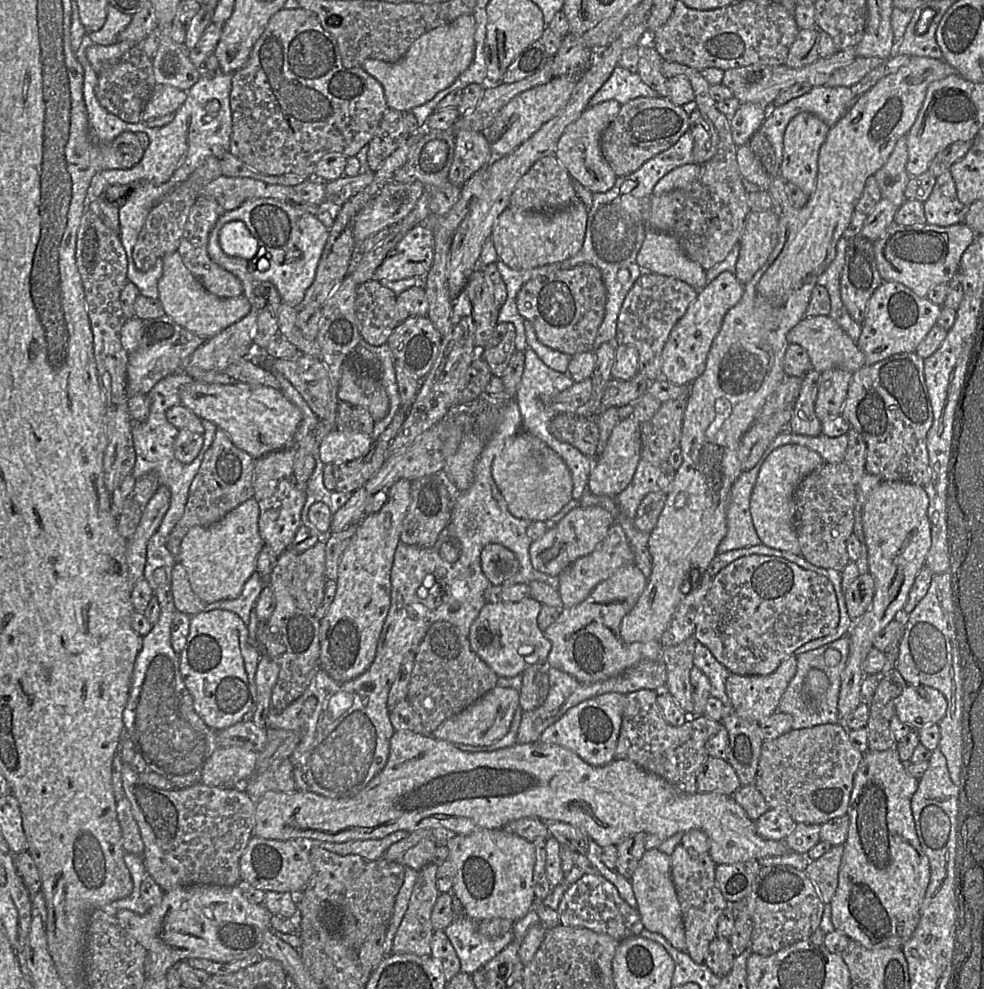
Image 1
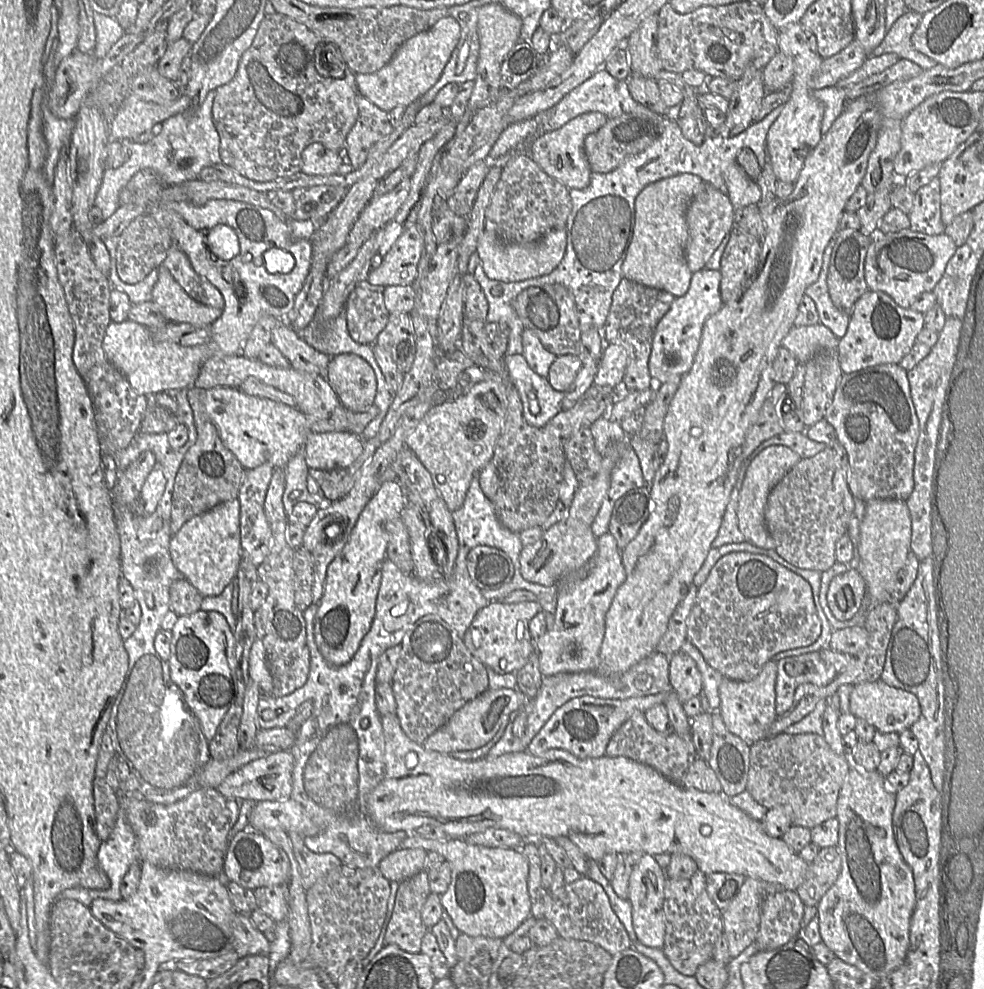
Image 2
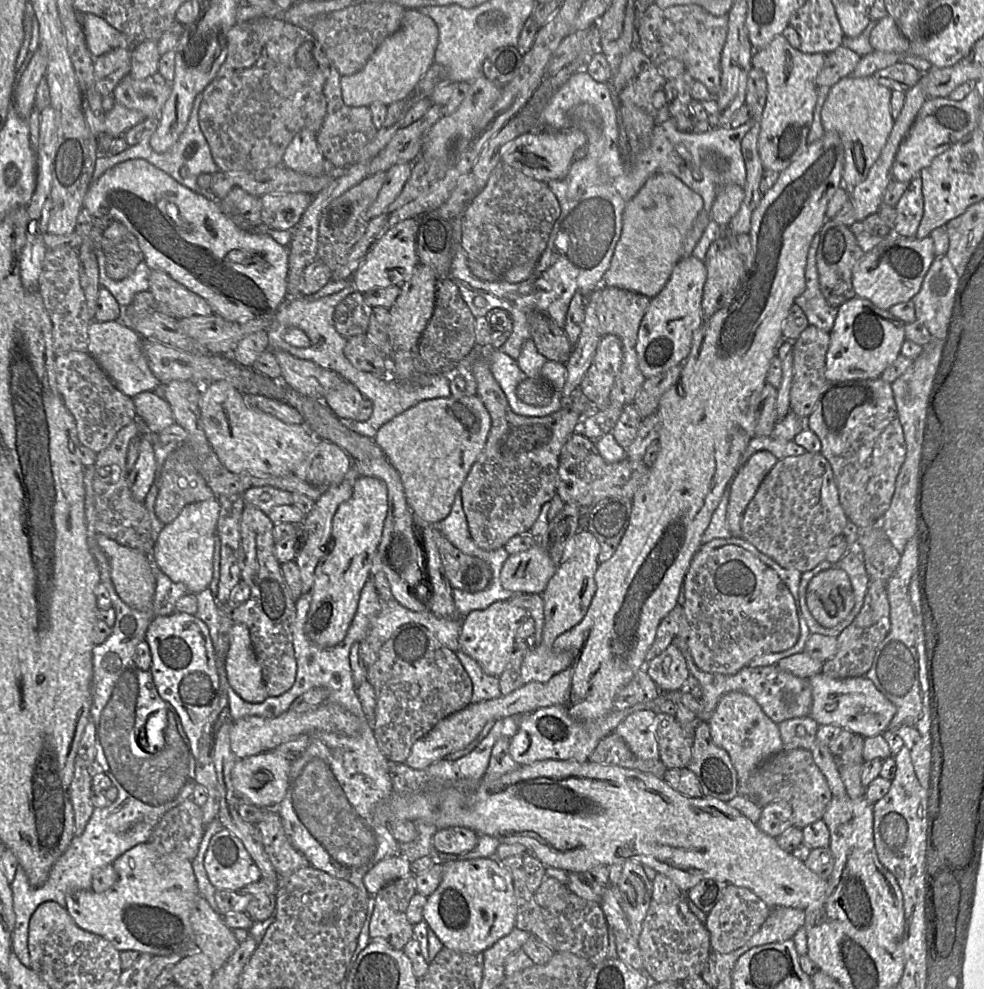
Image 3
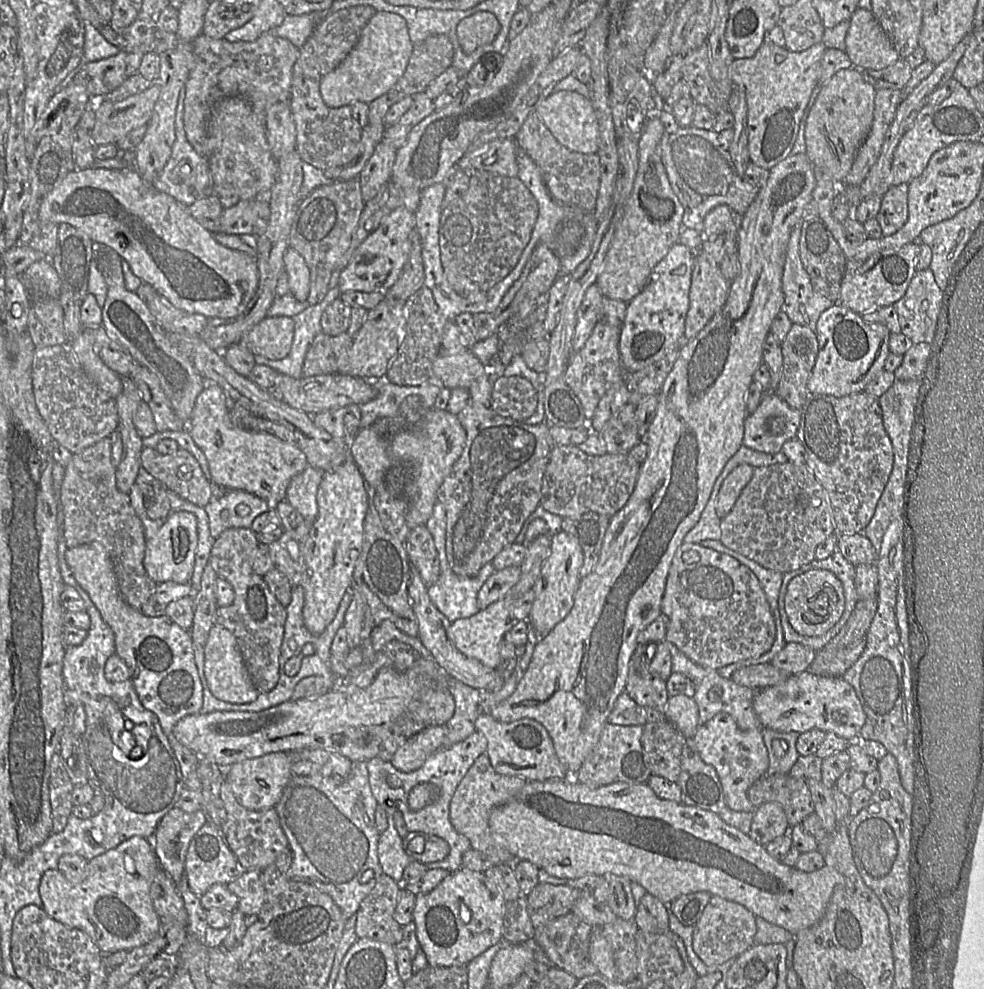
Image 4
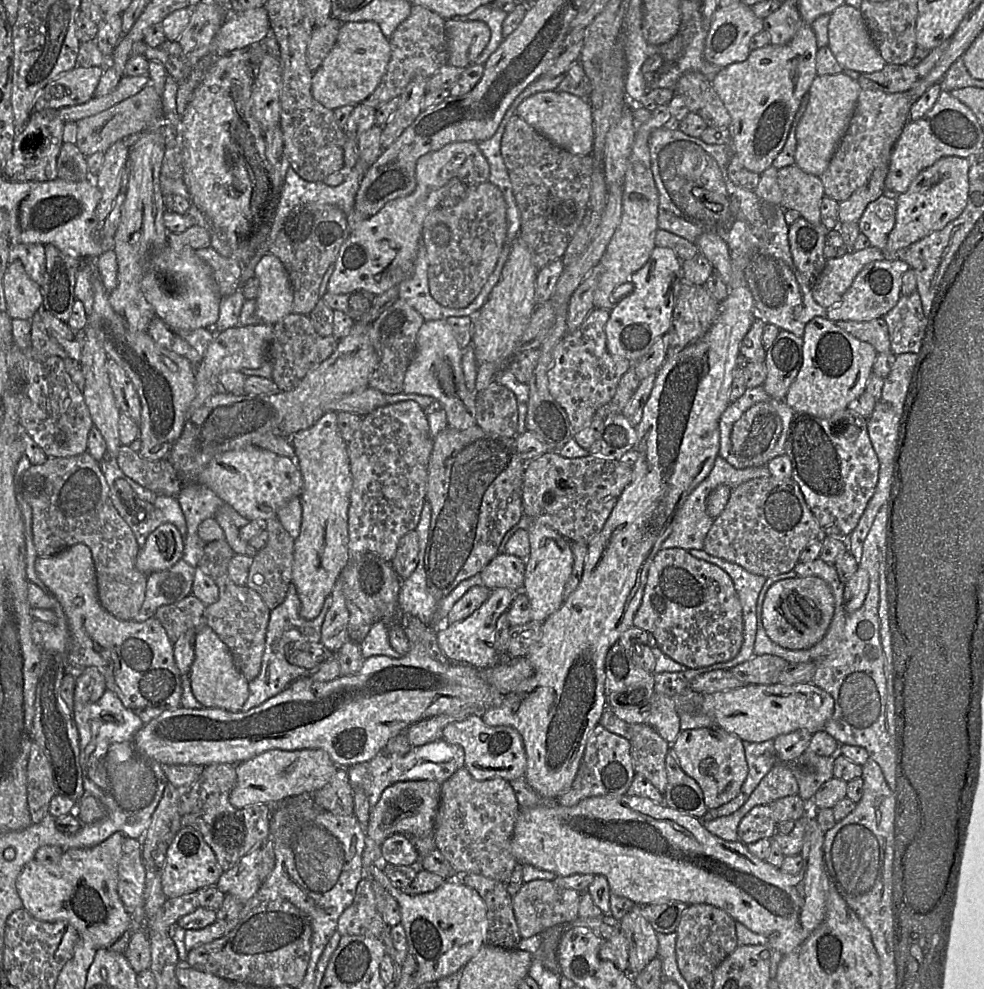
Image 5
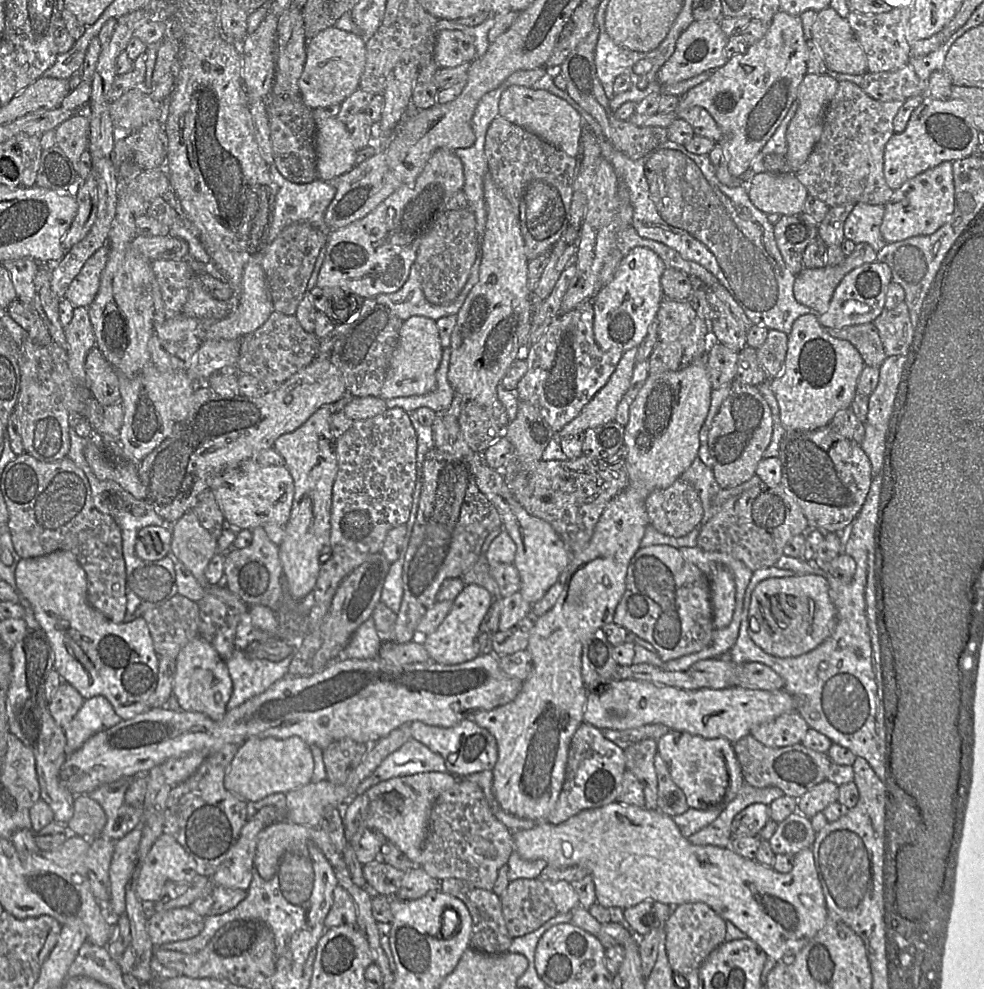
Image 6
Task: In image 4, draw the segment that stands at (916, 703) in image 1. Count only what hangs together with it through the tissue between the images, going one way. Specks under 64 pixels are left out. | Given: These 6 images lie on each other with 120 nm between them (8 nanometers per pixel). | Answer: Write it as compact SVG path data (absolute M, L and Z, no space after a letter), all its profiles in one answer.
M808 670L791 675L780 684L757 690L753 699L753 708L763 728L798 733L819 729L834 732L849 741L856 741L859 738L859 732L866 719L854 688L843 677L817 675Z

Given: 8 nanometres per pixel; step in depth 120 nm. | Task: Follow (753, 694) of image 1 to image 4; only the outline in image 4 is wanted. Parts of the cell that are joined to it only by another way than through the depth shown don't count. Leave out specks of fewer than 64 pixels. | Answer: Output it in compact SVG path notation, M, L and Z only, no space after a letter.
M721 712L700 724L692 739L701 759L713 766L720 779L726 805L735 811L753 812L755 807L748 798L751 785L765 775L769 767L769 751L760 729L742 730L727 713Z

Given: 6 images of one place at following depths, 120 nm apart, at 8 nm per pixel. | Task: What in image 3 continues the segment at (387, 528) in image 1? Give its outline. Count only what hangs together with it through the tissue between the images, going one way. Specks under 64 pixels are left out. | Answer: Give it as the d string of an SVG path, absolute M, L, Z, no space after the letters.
M359 476L352 496L338 507L333 517L329 551L315 569L305 625L308 637L317 645L333 647L345 639L357 612L361 591L370 576L388 506L386 484L374 477Z

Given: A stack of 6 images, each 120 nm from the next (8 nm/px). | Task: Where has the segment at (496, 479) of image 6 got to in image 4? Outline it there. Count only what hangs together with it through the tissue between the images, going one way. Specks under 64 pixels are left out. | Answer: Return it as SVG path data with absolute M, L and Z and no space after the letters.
M563 530L552 534L551 550L541 568L540 575L532 586L535 599L528 615L538 637L547 635L570 612L574 595L580 584L579 570L584 555L578 540Z

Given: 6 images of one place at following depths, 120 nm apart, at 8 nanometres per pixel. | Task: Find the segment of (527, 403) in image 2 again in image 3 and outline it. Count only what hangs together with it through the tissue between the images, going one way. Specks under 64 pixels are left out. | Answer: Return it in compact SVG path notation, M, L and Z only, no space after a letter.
M493 350L489 356L492 374L503 392L514 413L525 417L545 417L561 409L561 392L548 391L548 403L544 406L532 406L519 400L516 388L527 378L518 367L516 360L503 353Z

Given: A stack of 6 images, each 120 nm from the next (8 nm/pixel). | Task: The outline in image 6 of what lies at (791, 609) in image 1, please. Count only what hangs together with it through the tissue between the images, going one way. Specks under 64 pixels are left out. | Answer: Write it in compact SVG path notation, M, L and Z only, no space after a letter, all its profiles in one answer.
M667 545L640 548L629 563L625 583L626 590L615 609L613 623L653 645L664 662L700 652L711 644L715 629L709 581L702 570L682 557L678 548Z

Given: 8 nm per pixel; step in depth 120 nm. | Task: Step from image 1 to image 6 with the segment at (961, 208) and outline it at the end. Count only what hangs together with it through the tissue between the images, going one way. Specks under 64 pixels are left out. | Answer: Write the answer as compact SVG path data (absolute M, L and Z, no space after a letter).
M857 203L844 223L844 237L855 244L867 243L876 252L887 242L881 235L880 226L885 213L885 205Z

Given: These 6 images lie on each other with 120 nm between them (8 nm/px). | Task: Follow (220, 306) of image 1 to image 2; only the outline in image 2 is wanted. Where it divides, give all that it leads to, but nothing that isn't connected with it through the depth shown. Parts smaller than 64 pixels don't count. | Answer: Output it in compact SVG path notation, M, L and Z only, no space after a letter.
M159 266L159 278L152 290L152 299L170 322L210 327L223 313L221 308L201 304L191 298L165 266Z

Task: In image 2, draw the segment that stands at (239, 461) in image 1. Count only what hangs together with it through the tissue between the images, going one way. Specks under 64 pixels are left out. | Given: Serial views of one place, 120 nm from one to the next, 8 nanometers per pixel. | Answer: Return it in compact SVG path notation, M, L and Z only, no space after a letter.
M189 387L177 391L173 397L178 405L178 412L192 412L197 438L185 453L175 477L170 517L172 536L193 517L203 514L223 502L237 499L244 477L244 467L224 445L218 429L206 415L201 402L201 391L195 387Z

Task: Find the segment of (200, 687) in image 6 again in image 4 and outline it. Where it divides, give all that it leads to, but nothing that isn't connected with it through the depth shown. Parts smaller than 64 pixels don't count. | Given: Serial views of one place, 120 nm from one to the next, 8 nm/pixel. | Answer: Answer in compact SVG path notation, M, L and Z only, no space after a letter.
M214 625L209 631L204 645L204 668L202 678L206 688L219 700L232 704L248 704L255 701L260 694L255 687L235 636L226 628Z

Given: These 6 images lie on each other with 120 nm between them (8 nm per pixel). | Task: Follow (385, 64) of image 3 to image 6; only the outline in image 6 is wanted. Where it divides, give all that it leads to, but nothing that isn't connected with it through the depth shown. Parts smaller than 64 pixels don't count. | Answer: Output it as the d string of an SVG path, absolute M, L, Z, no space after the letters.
M331 26L307 41L306 60L298 86L304 103L314 109L341 104L360 87L366 62L366 41L359 34Z

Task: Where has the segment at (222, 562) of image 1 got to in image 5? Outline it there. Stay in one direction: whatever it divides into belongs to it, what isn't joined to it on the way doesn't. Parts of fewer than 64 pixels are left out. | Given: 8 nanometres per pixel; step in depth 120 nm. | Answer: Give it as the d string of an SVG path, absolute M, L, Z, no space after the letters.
M174 524L160 525L140 547L136 556L137 569L144 575L169 569L182 559L184 542L184 537Z

